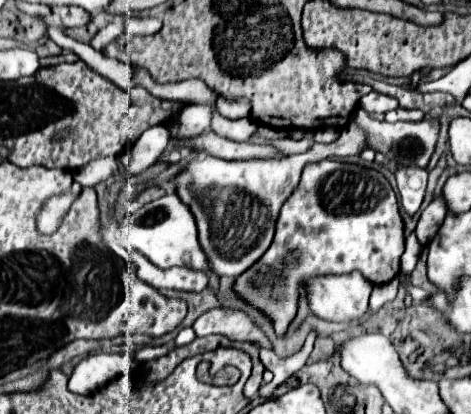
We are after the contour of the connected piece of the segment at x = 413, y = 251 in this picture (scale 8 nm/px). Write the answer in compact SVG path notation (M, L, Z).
M413 231L405 238L405 251L400 259L400 270L404 274L410 274L419 259L423 246L417 240L416 234Z

